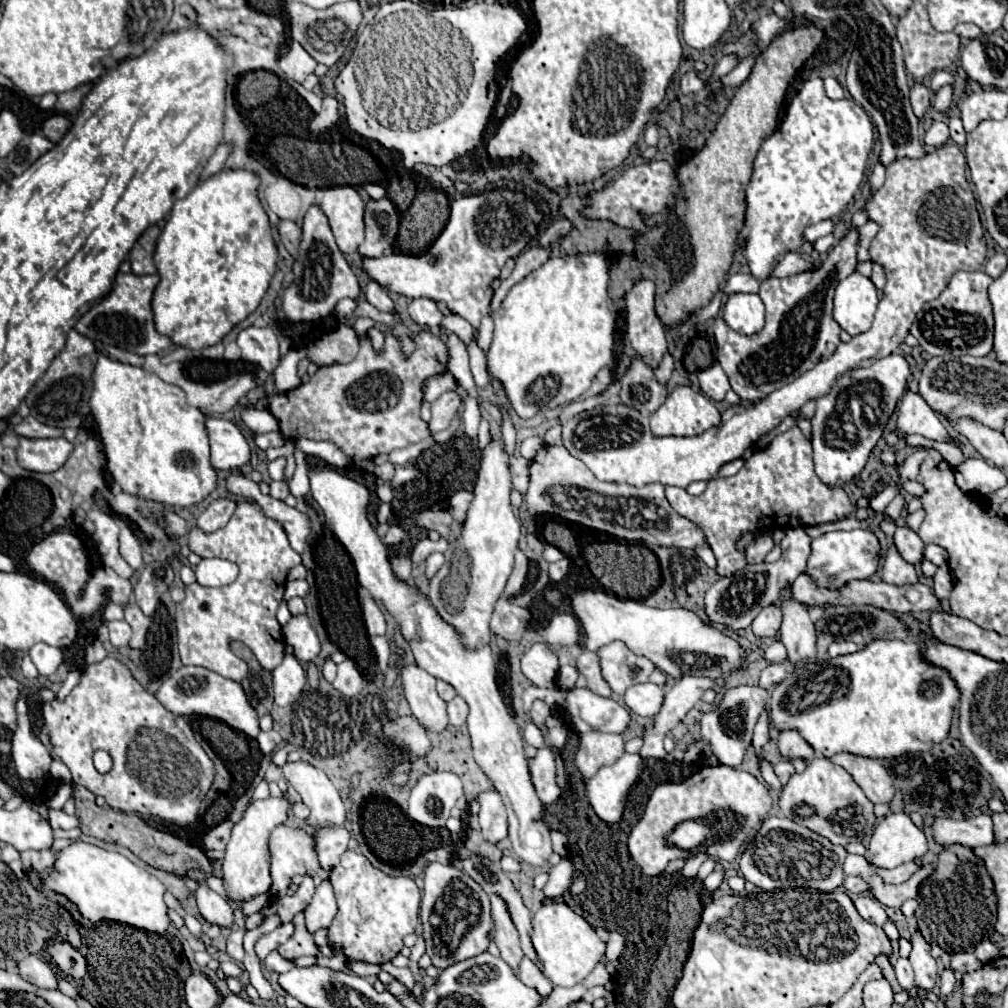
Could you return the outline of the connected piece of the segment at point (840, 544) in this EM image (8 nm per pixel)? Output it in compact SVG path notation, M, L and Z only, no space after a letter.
M829 531L811 541L811 555L805 573L819 589L841 591L851 581L871 579L879 567L879 541L871 531Z

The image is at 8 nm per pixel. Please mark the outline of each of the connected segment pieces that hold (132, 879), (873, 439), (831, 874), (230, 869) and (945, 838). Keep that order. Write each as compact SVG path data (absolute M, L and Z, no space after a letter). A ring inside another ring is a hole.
M81 841L69 845L55 853L55 873L45 879L45 887L65 895L77 905L79 913L93 923L111 919L159 935L165 935L171 925L167 913L169 907L165 905L167 887L117 851L107 851Z
M887 355L865 369L851 369L837 379L831 391L817 399L817 411L811 419L811 441L815 473L827 485L845 485L857 477L873 447L881 439L881 433L907 389L909 363L901 355ZM859 383L869 383L869 393L861 391Z
M767 817L753 837L753 841L743 851L739 865L747 881L763 891L787 889L787 887L807 887L817 891L835 891L843 885L843 861L847 851L841 845L829 843L825 837L799 827L787 817Z
M287 795L281 797L269 797L265 801L253 801L245 817L233 827L231 841L225 851L225 861L223 861L223 881L227 887L227 893L231 899L241 899L247 901L253 895L265 893L271 887L271 865L269 865L269 837L271 831L287 821L291 809L291 801Z
M977 815L973 819L935 819L933 821L933 841L941 847L949 845L965 845L965 847L981 847L993 843L993 825L989 815Z

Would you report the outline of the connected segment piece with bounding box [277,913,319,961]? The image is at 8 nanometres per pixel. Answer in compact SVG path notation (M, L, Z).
M297 913L293 921L295 921L295 933L287 943L283 943L283 947L277 949L279 955L289 959L289 961L303 957L303 955L317 955L319 947L315 945L313 933L309 933L307 927L305 927L305 915Z

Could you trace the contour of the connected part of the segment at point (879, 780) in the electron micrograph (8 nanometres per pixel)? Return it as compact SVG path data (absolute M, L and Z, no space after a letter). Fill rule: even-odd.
M837 753L829 759L853 777L853 781L863 789L871 803L889 803L893 799L891 777L877 759L861 755L853 757L851 753Z

